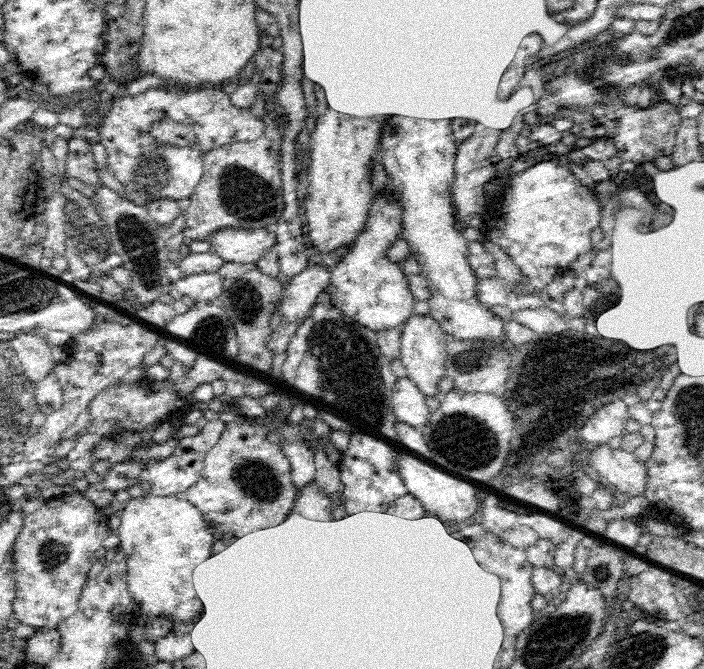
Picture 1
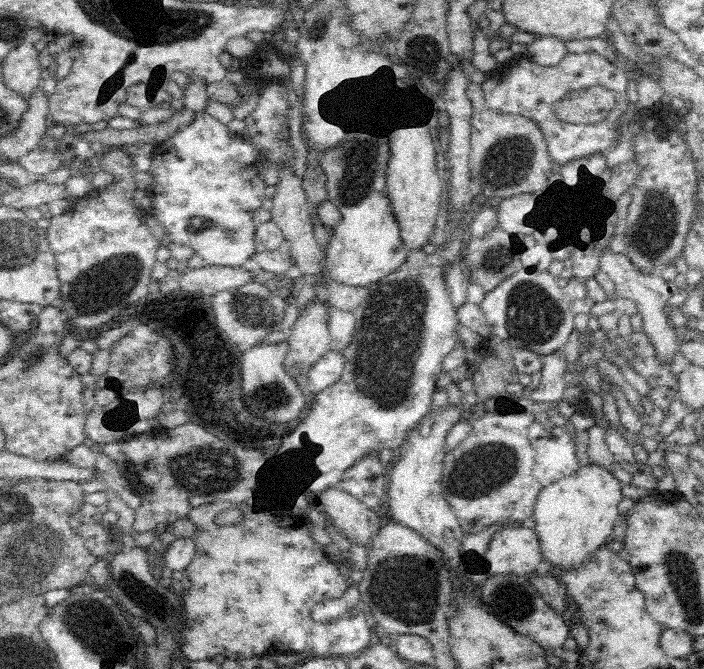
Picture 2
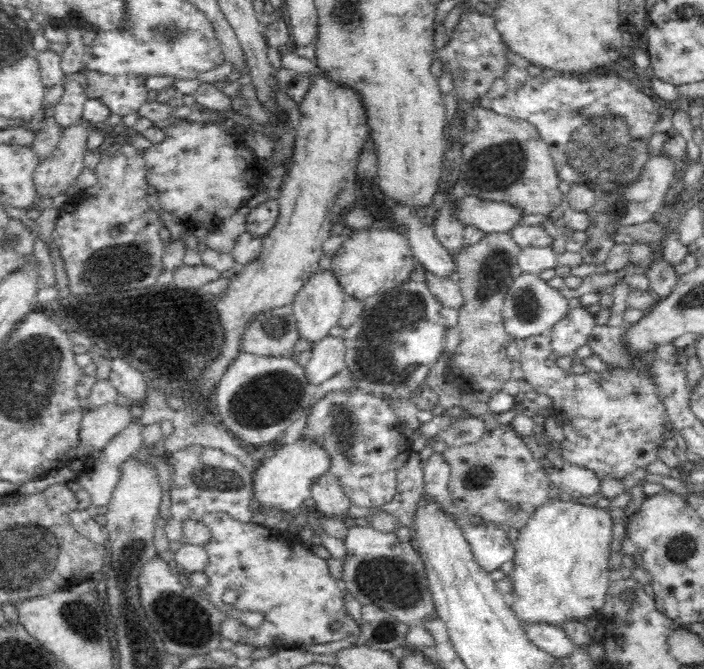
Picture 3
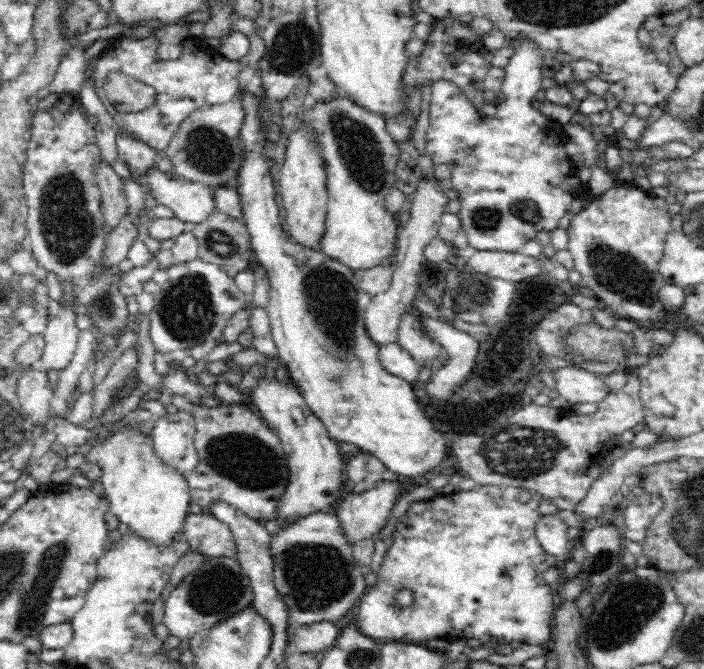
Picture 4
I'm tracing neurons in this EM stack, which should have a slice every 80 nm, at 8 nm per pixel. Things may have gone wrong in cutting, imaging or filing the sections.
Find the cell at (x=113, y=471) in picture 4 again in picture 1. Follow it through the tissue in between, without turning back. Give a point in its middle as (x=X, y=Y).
(x=168, y=551)

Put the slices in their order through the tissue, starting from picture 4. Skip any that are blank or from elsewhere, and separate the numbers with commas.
4, 2, 1, 3

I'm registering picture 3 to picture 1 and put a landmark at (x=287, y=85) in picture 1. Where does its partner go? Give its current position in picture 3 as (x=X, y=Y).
(x=467, y=57)

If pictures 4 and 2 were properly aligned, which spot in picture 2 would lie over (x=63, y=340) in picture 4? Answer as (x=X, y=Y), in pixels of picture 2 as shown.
(x=659, y=346)

